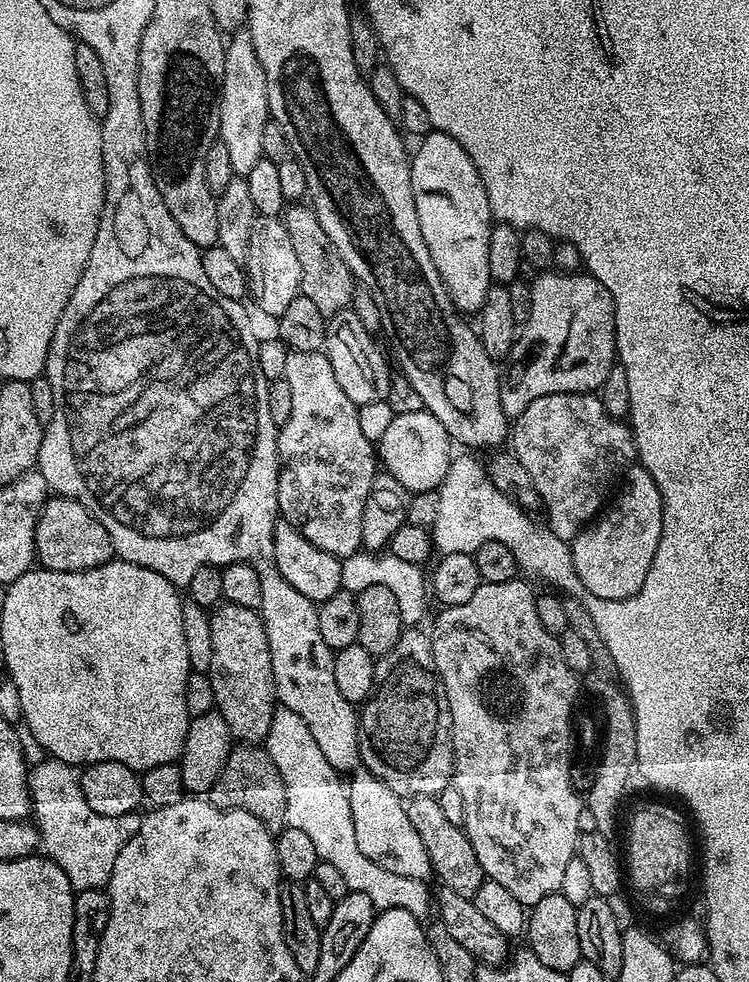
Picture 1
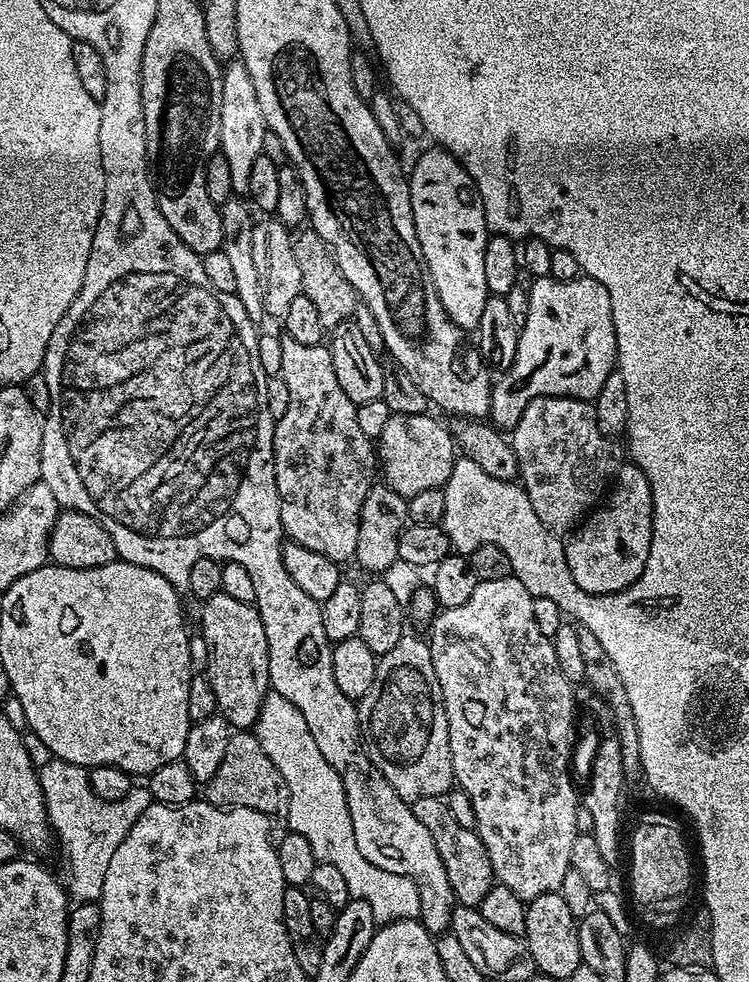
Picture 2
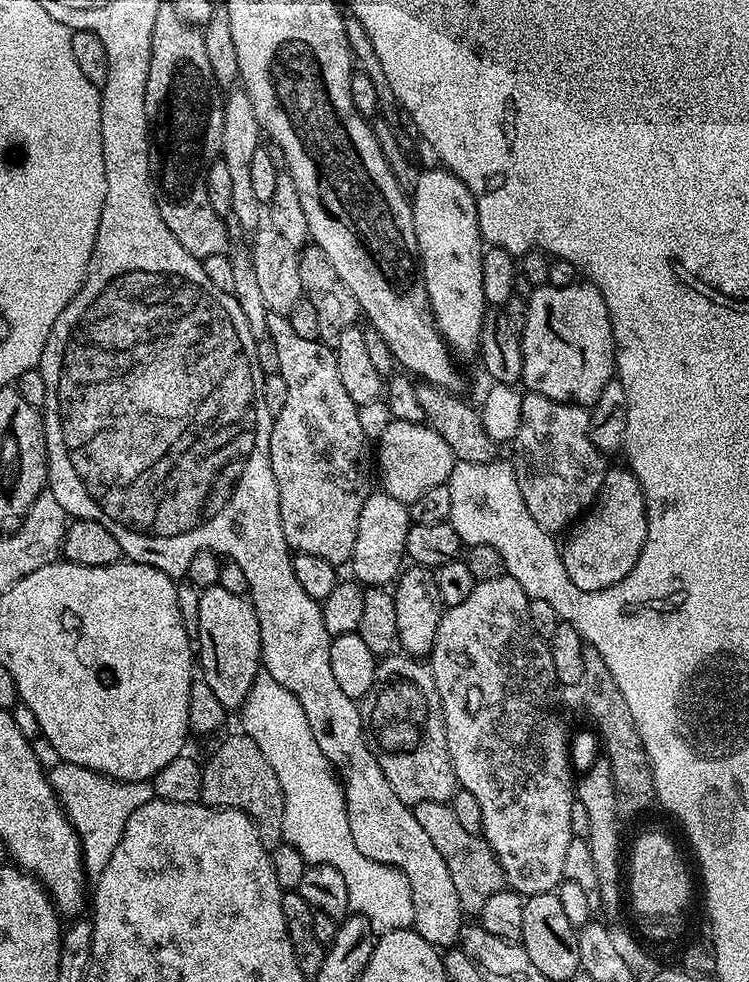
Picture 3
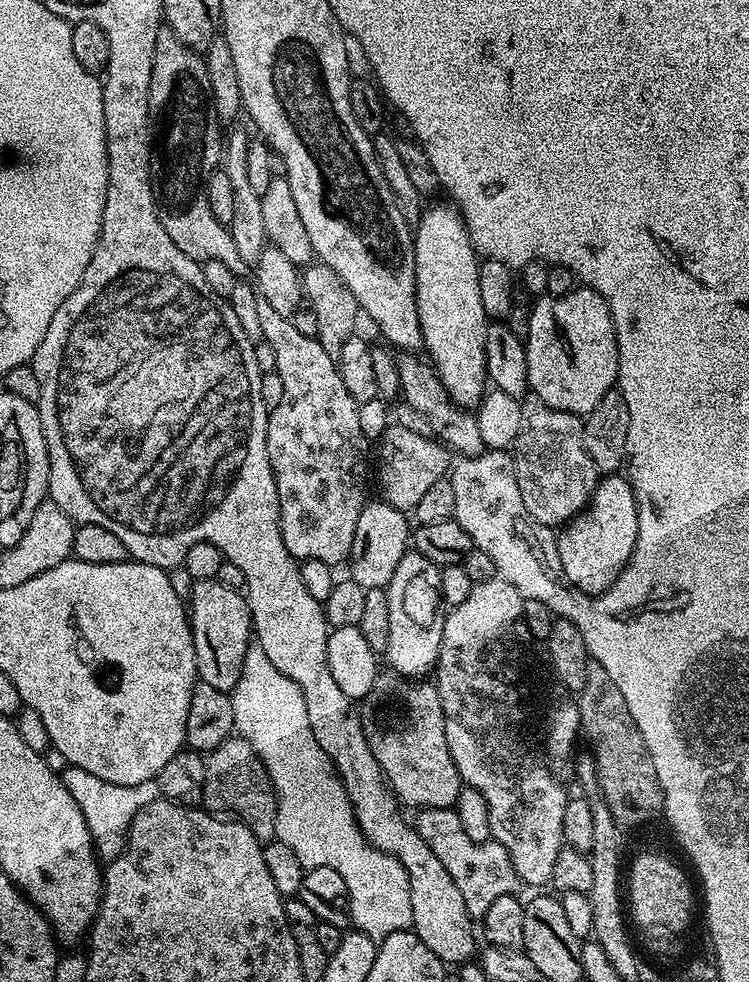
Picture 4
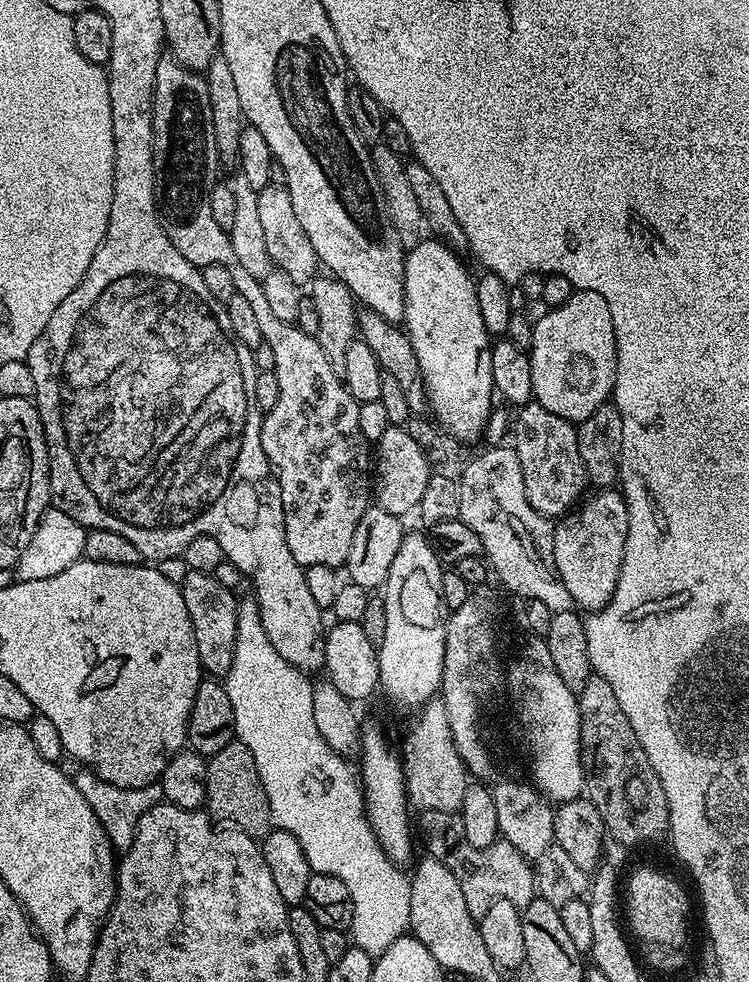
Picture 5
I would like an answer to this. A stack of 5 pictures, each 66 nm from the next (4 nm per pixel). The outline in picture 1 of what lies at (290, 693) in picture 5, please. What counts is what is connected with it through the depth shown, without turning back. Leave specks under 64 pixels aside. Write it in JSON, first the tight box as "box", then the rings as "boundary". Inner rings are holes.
{"box":[262,707,434,922],"boundary":[[[277,707],[262,746],[270,758],[274,758],[274,766],[278,766],[282,782],[286,782],[287,827],[302,830],[310,837],[321,861],[333,865],[346,878],[349,892],[366,894],[377,910],[401,908],[406,910],[406,914],[414,914],[414,918],[421,922],[427,921],[427,916],[434,912],[434,896],[428,893],[429,885],[423,880],[402,874],[390,874],[390,870],[370,862],[370,858],[358,850],[345,781],[341,773],[336,772],[330,762],[326,762],[318,742],[314,742],[314,734],[310,734],[310,726],[306,726],[306,722],[302,722],[294,710]]]}

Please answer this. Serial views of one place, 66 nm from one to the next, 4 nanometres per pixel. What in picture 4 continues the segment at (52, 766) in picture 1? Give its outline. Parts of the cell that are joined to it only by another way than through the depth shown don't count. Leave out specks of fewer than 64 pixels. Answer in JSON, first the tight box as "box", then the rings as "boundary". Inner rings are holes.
{"box":[62,766,161,862],"boundary":[[[68,766],[65,769],[62,772],[64,785],[66,790],[70,790],[70,798],[78,804],[78,810],[82,810],[86,826],[90,826],[97,857],[101,861],[111,862],[128,845],[128,831],[134,822],[134,814],[138,814],[142,806],[150,806],[150,802],[161,799],[160,787],[155,780],[138,782],[138,786],[114,786],[114,782],[102,782],[102,778],[94,778],[94,774],[81,768]]]}

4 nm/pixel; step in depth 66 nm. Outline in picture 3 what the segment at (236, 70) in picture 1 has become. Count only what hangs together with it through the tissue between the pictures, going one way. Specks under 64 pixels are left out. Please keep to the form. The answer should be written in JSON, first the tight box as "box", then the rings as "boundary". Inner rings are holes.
{"box":[220,90,262,234],"boundary":[[[232,90],[224,96],[224,121],[222,122],[222,146],[220,147],[220,156],[226,162],[230,169],[230,191],[234,193],[234,206],[232,207],[231,219],[236,220],[240,228],[245,228],[248,234],[255,233],[256,229],[262,224],[262,202],[254,198],[254,190],[250,182],[250,162],[254,158],[254,150],[262,146],[262,133],[260,123],[254,114],[254,105],[250,103],[250,98],[242,90]]]}

